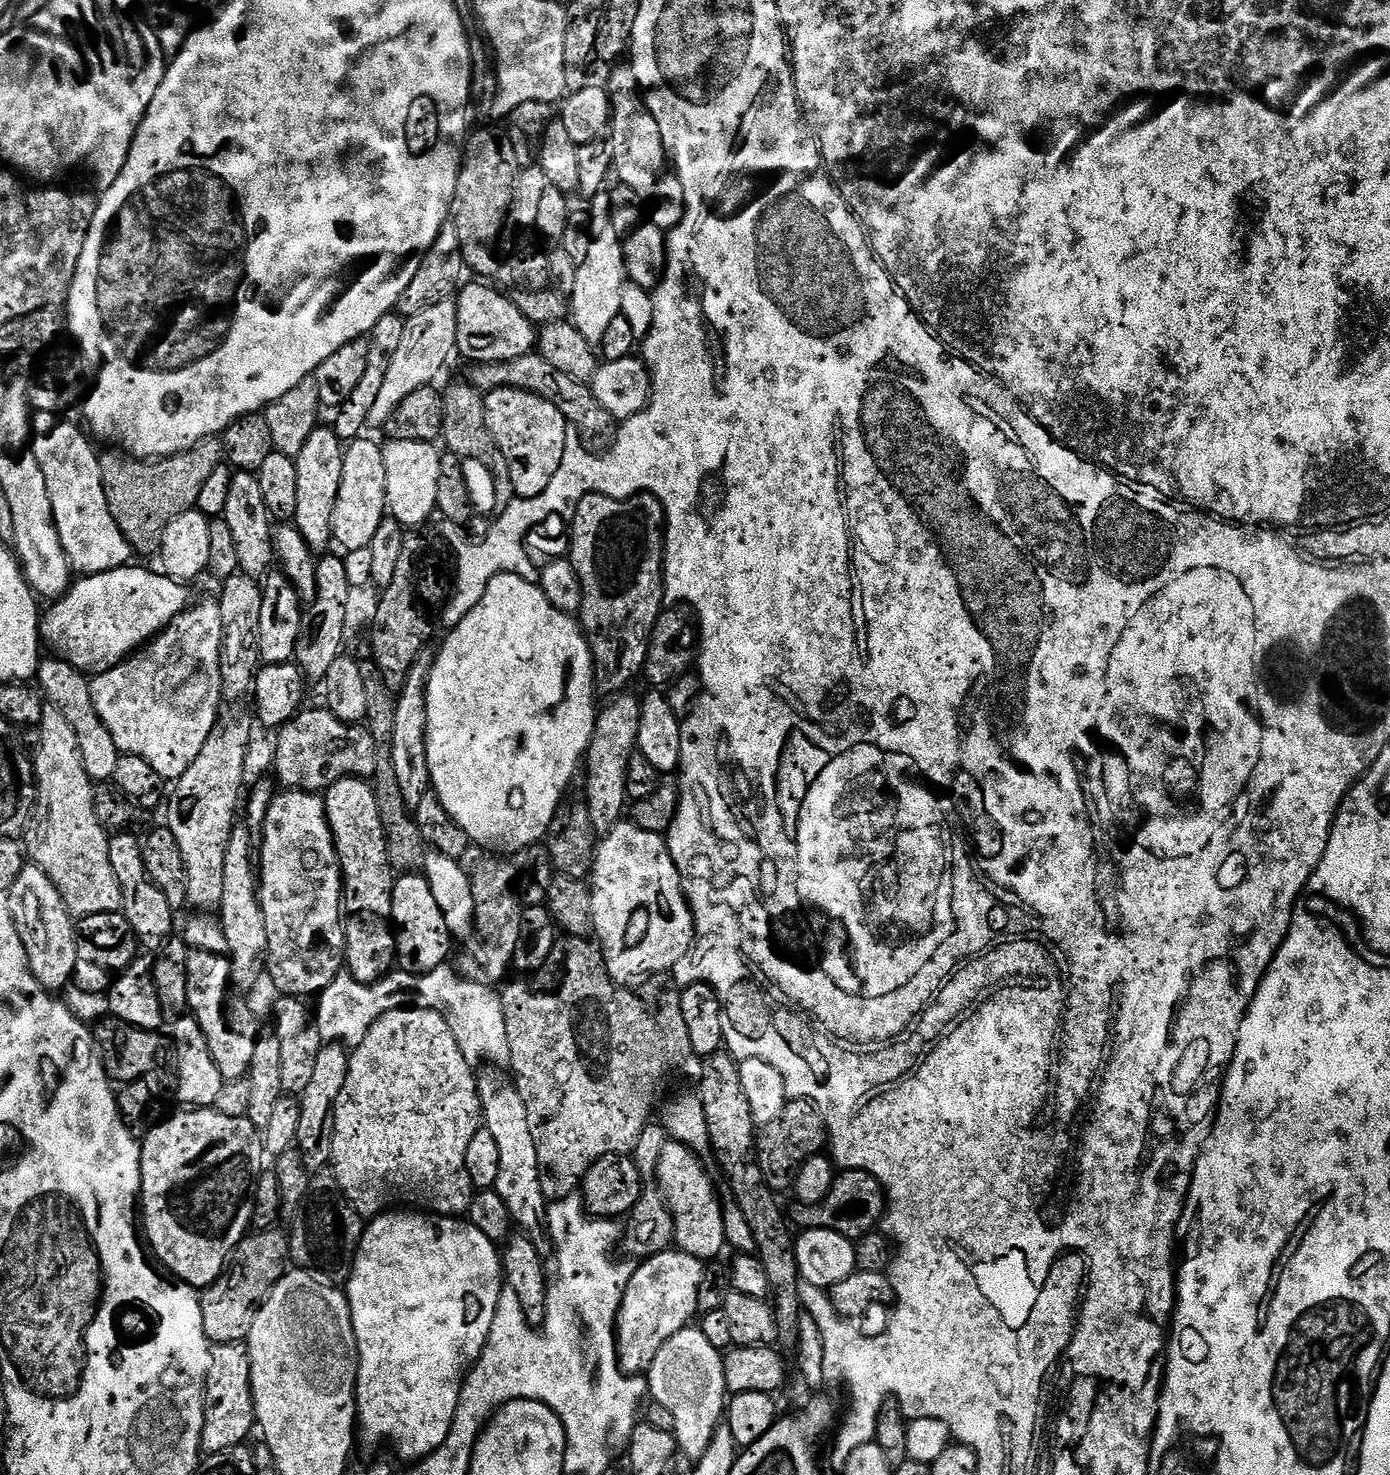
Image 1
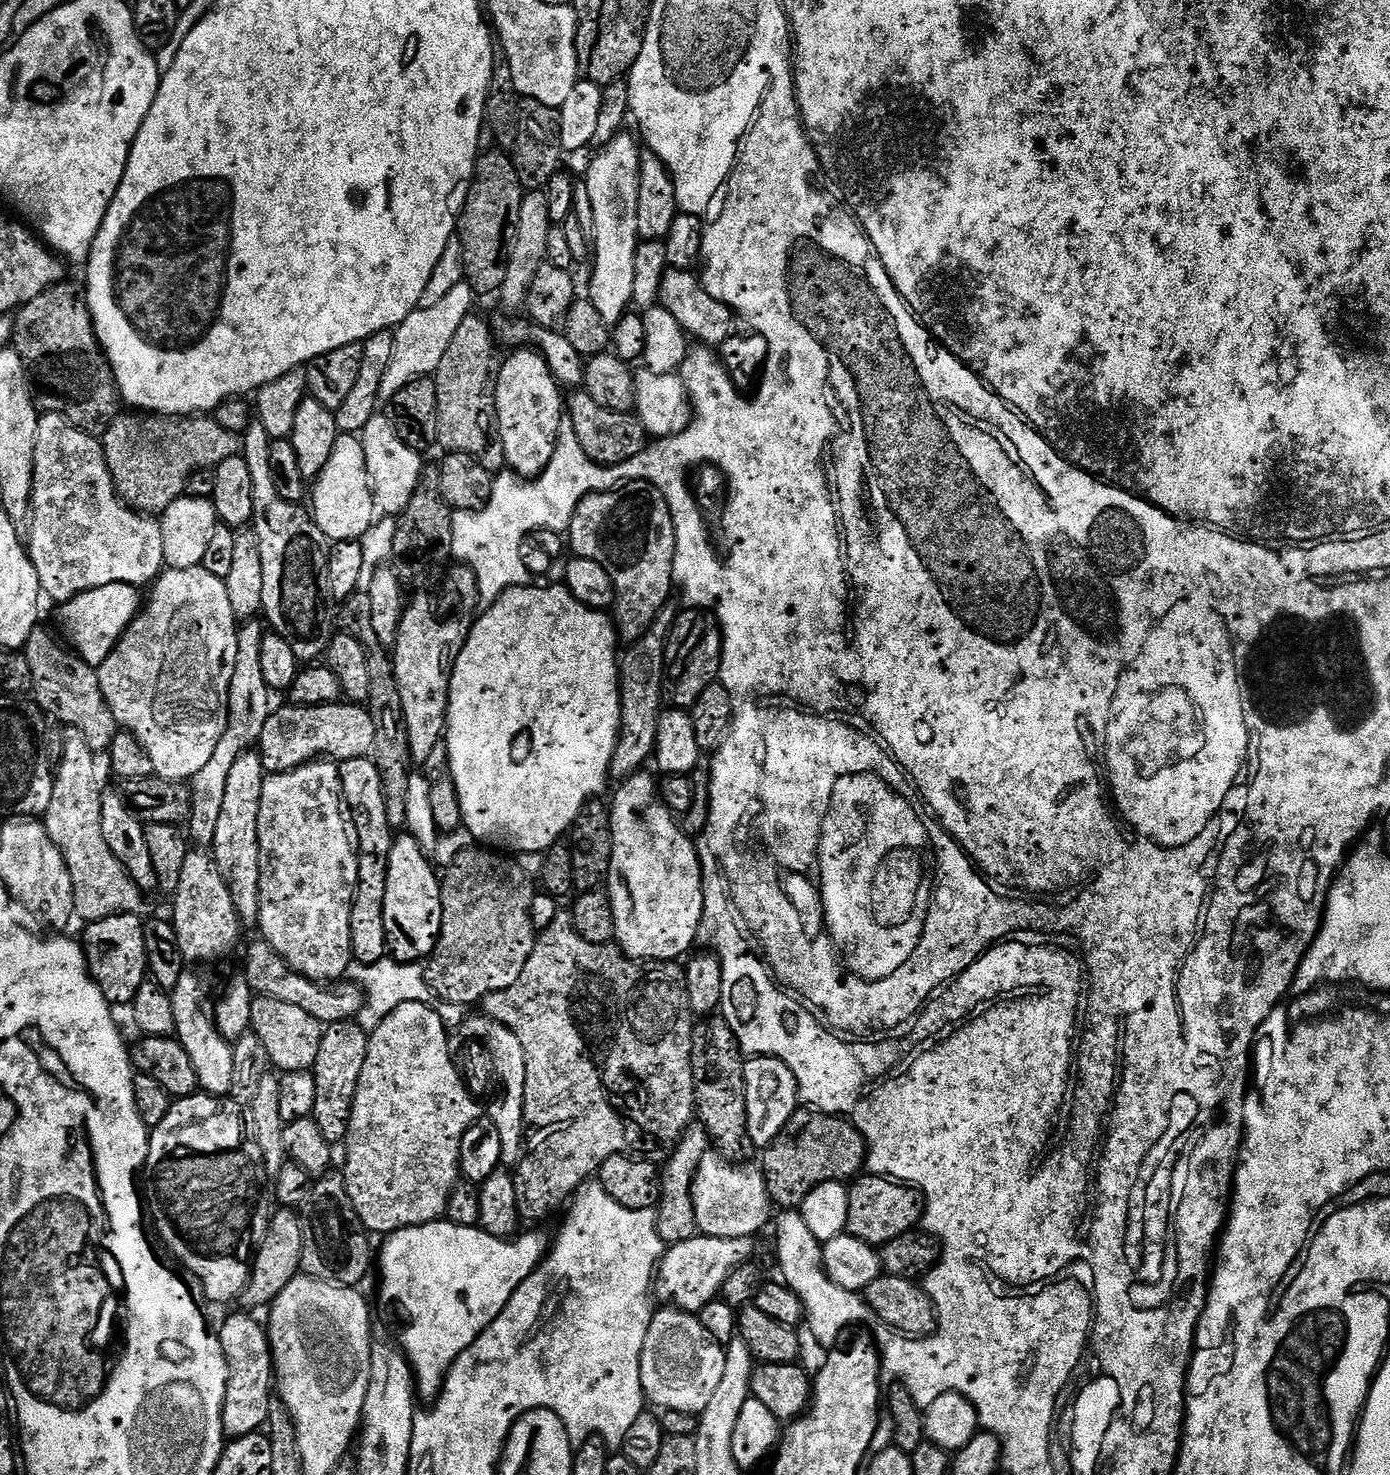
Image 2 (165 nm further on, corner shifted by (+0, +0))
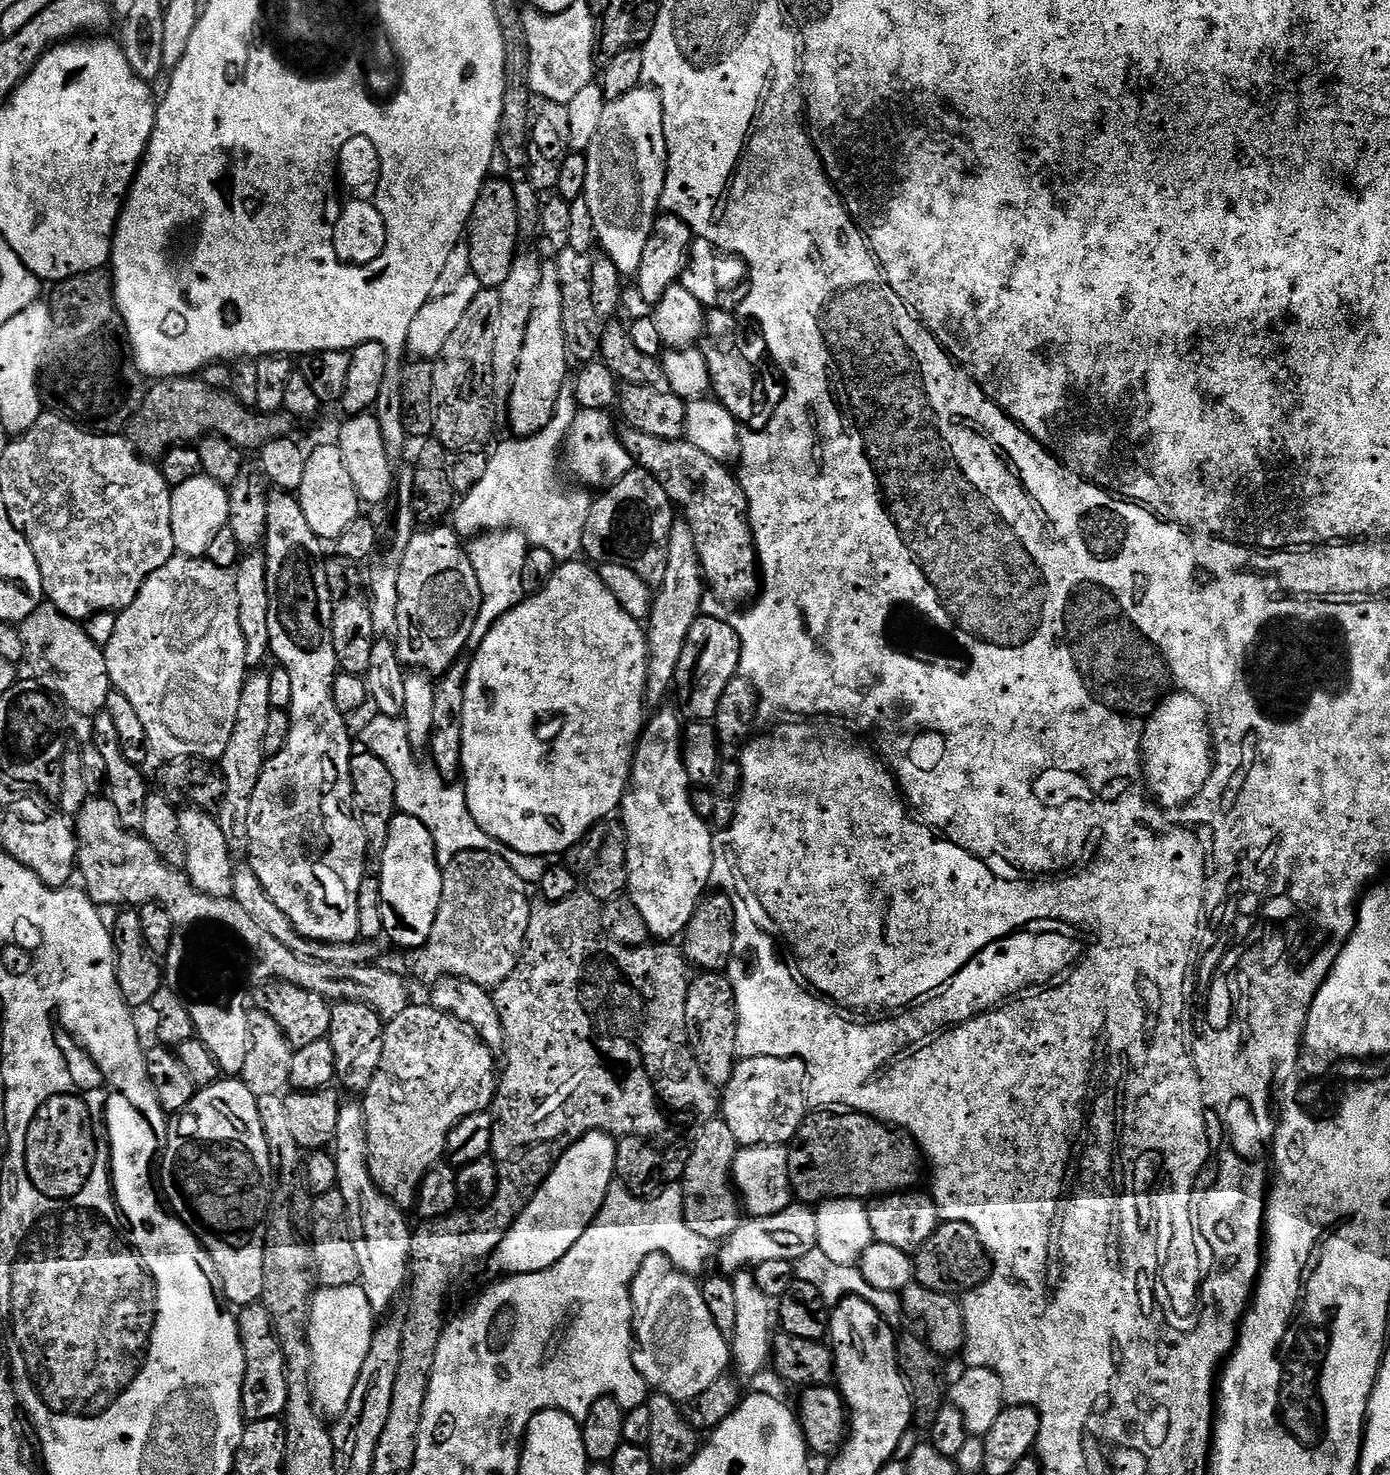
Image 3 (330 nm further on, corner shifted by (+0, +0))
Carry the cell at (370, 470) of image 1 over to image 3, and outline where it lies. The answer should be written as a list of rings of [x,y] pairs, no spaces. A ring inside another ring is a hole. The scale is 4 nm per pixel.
[[[339,443],[320,444],[313,452],[307,453],[307,458],[306,471],[298,493],[302,514],[306,514],[306,522],[310,522],[310,530],[314,530],[317,541],[335,542],[361,515],[362,501],[354,490],[354,482],[350,482],[346,462],[342,462]]]

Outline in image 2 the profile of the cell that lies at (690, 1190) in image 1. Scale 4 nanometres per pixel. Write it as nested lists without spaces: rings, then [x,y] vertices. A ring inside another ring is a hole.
[[[715,1150],[704,1153],[696,1177],[692,1183],[692,1201],[694,1202],[694,1214],[696,1215],[696,1227],[705,1236],[714,1238],[746,1238],[755,1237],[764,1227],[769,1227],[774,1216],[774,1205],[768,1197],[768,1187],[764,1181],[763,1171],[756,1168],[739,1168],[739,1163],[725,1158]]]

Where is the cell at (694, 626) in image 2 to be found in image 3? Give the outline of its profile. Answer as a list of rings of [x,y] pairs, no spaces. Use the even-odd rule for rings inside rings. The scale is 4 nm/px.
[[[701,615],[690,626],[686,646],[682,646],[682,658],[676,667],[674,696],[680,699],[679,711],[685,721],[702,720],[712,722],[716,719],[718,702],[730,682],[737,679],[740,671],[740,639],[731,623],[720,616]]]

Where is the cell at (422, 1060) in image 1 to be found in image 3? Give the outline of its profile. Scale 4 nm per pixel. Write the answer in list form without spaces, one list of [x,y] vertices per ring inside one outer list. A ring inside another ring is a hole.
[[[410,1006],[398,1014],[398,1018],[387,1021],[384,1029],[384,1049],[382,1050],[382,1062],[370,1082],[370,1086],[362,1094],[364,1106],[364,1117],[366,1118],[366,1134],[368,1135],[368,1165],[372,1180],[380,1188],[381,1192],[401,1210],[408,1210],[416,1203],[416,1192],[420,1188],[420,1183],[426,1178],[426,1174],[431,1168],[437,1167],[445,1159],[446,1142],[448,1135],[452,1133],[452,1128],[462,1118],[466,1118],[475,1112],[486,1112],[493,1107],[498,1083],[498,1064],[492,1061],[493,1049],[487,1048],[480,1043],[479,1039],[471,1031],[465,1030],[457,1021],[453,1020],[446,1012],[439,1012],[437,1008],[425,1006],[416,1008]]]

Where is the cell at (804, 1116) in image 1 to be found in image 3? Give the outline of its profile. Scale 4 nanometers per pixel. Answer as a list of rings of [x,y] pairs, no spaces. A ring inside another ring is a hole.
[[[816,1110],[805,1115],[802,1126],[788,1149],[788,1169],[792,1195],[805,1206],[819,1206],[826,1200],[871,1201],[881,1196],[915,1189],[920,1180],[922,1153],[911,1136],[887,1123],[851,1110]]]

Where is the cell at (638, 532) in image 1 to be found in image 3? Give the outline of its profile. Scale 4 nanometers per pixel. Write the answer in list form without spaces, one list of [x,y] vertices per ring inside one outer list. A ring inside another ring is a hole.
[[[633,467],[621,480],[615,484],[605,487],[604,492],[592,501],[590,518],[586,518],[586,530],[582,534],[582,552],[589,561],[601,564],[626,564],[632,567],[634,574],[642,578],[642,582],[648,584],[649,588],[659,588],[662,578],[666,575],[666,554],[670,546],[668,535],[674,530],[672,524],[672,512],[674,505],[672,500],[662,490],[662,486],[645,468]]]

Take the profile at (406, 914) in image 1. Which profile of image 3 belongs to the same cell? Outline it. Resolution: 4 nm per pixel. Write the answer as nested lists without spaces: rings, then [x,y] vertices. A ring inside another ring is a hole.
[[[393,815],[378,864],[384,936],[400,948],[419,950],[430,938],[431,927],[442,902],[442,865],[436,859],[436,847],[434,838],[430,838],[430,830],[426,830],[418,818]]]

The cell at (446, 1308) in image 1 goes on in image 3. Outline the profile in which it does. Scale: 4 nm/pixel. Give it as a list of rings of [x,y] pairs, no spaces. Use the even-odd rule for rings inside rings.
[[[591,1132],[578,1142],[574,1142],[552,1165],[552,1173],[537,1188],[534,1198],[526,1206],[526,1210],[522,1210],[519,1218],[512,1223],[512,1229],[505,1234],[500,1245],[492,1253],[490,1264],[493,1264],[500,1274],[509,1276],[534,1274],[554,1266],[554,1262],[558,1262],[564,1257],[572,1249],[574,1242],[578,1242],[578,1238],[582,1238],[582,1234],[600,1213],[600,1207],[604,1205],[604,1200],[608,1197],[608,1190],[614,1183],[615,1174],[616,1140],[607,1132]]]

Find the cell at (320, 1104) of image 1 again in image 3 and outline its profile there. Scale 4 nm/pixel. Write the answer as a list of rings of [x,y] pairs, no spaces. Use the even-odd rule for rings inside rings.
[[[346,1001],[332,1004],[332,1021],[326,1038],[334,1052],[336,1080],[341,1089],[349,1088],[356,1094],[363,1094],[368,1089],[382,1062],[385,1027],[379,1014],[365,1004]]]

